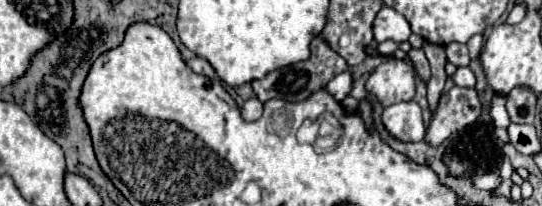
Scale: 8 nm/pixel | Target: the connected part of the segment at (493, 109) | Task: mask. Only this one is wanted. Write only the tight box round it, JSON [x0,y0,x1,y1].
[489,93,511,127]

